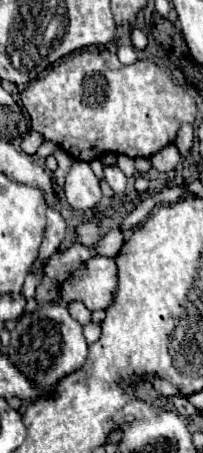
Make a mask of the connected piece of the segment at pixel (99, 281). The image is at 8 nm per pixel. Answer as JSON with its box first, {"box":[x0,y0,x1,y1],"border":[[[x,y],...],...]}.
{"box":[62,256,116,310],"border":[[[94,256],[86,260],[64,284],[62,298],[66,302],[82,302],[88,310],[104,310],[112,304],[116,284],[114,258]]]}

